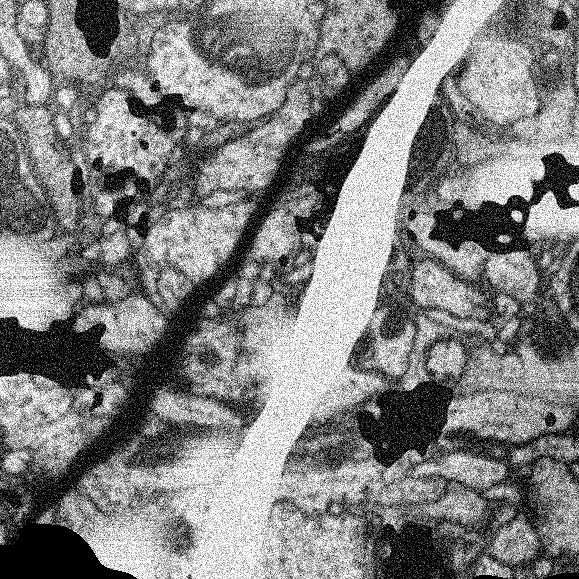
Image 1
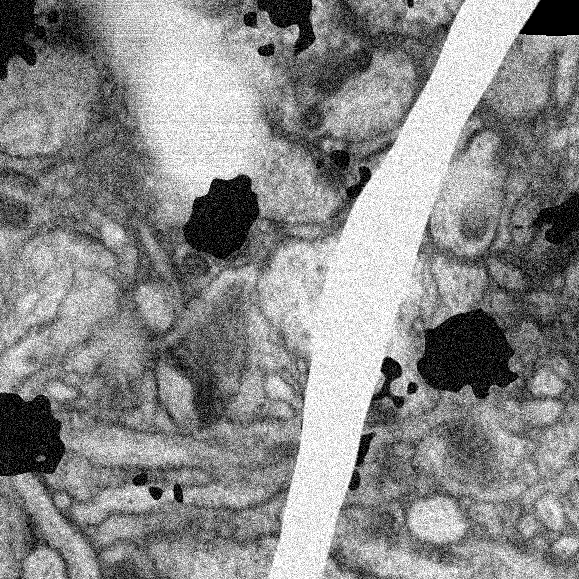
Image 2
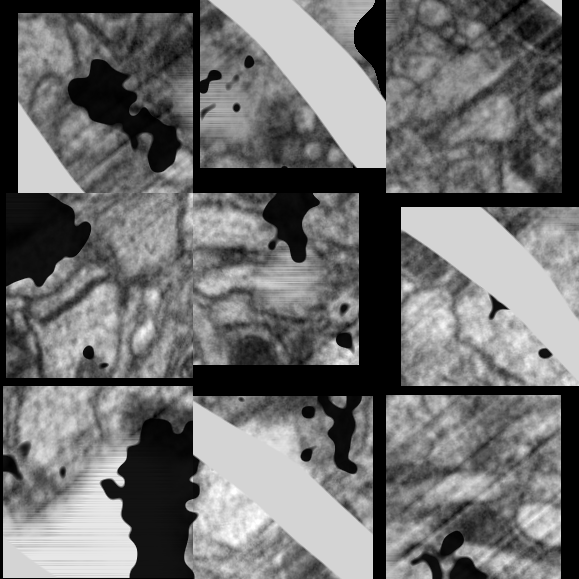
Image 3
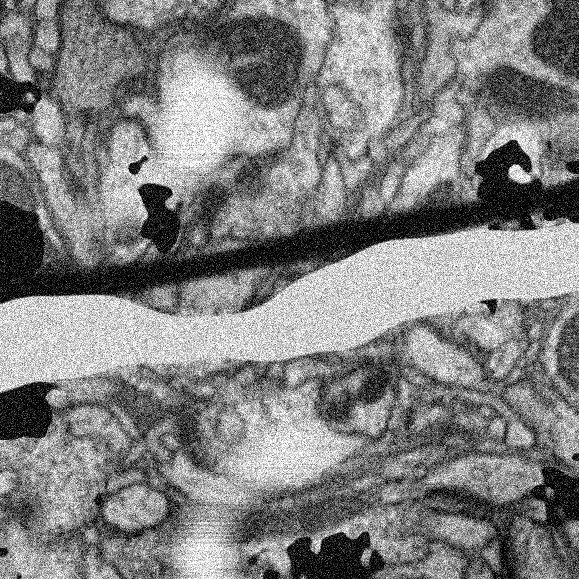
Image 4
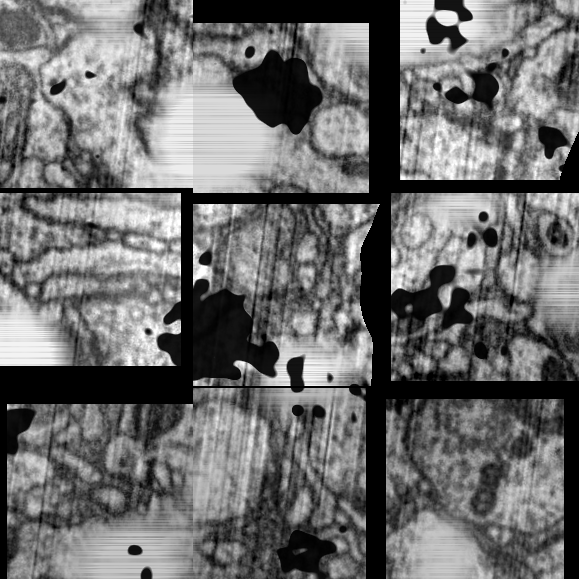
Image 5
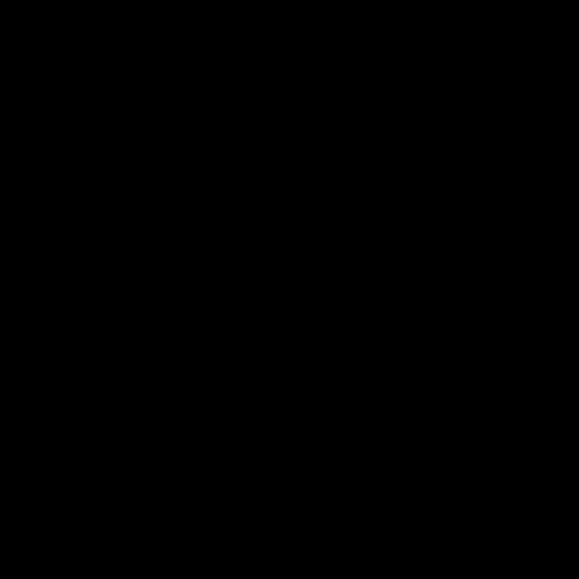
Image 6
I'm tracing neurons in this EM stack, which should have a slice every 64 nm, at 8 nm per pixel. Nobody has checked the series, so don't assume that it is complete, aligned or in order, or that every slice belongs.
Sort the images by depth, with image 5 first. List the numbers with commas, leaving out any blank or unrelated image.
5, 2, 3, 1, 4

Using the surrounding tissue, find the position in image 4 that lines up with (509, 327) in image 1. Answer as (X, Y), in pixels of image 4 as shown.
(495, 390)

